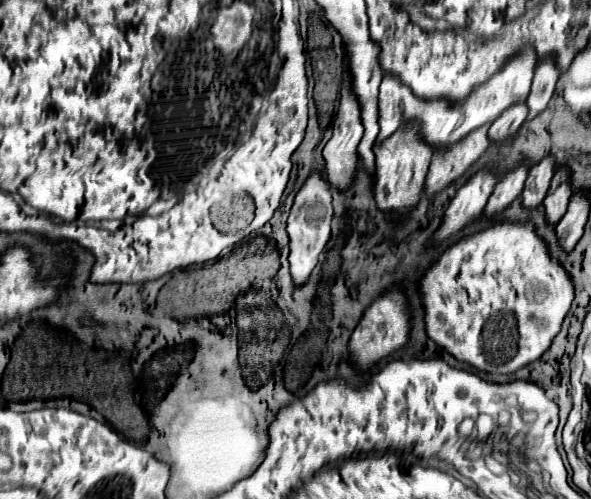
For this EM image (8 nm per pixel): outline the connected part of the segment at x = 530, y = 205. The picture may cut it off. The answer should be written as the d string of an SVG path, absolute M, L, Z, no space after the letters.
M544 157L538 165L534 165L528 171L528 179L522 191L522 205L526 209L536 209L544 201L552 175L554 175L554 157Z

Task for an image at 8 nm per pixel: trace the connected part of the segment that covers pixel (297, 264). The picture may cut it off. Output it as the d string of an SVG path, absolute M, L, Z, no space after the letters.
M316 171L296 195L288 217L288 235L290 235L288 261L290 261L290 277L296 287L302 287L308 281L312 269L316 267L318 255L330 239L330 221L332 221L332 189L328 187L326 177Z

